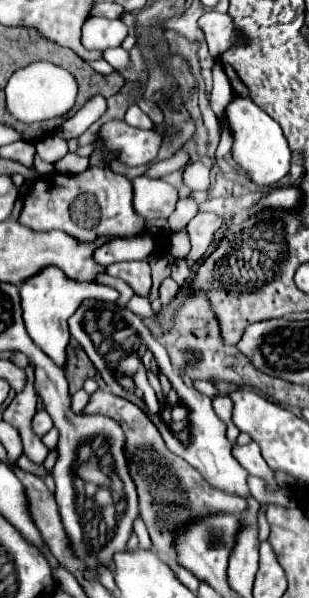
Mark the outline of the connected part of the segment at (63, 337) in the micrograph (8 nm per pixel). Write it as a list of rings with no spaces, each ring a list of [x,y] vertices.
[[[50,265],[50,269],[42,269],[42,273],[22,281],[20,299],[22,299],[24,323],[26,323],[28,335],[56,365],[62,367],[66,361],[66,345],[70,339],[68,319],[74,315],[78,305],[82,305],[82,301],[86,299],[114,303],[118,299],[118,291],[114,287],[108,287],[96,281],[70,281],[70,277],[62,273],[62,269]]]

